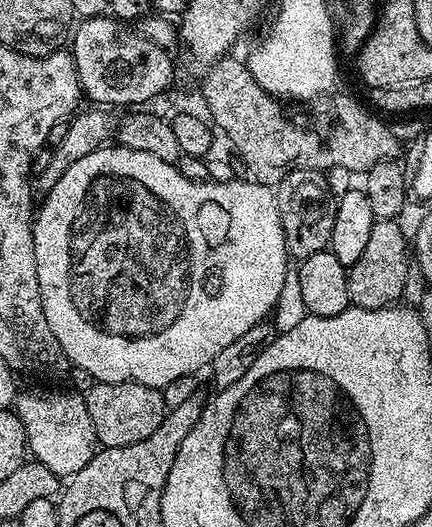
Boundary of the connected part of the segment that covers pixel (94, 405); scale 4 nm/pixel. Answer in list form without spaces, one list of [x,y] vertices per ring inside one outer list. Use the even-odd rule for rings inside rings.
[[[96,381],[88,393],[84,394],[84,402],[92,429],[96,433],[96,440],[105,449],[142,443],[142,439],[147,439],[148,436],[154,435],[154,431],[158,431],[158,423],[162,423],[166,412],[161,390],[133,381]]]

